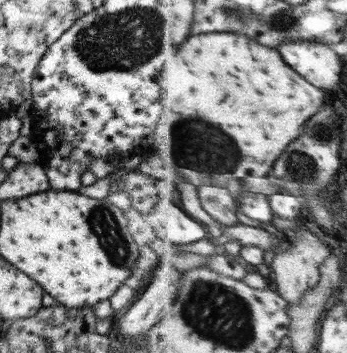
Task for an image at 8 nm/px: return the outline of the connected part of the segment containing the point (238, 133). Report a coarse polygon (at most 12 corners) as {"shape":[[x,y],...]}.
{"shape":[[247,35],[187,39],[160,104],[239,145],[225,175],[265,177],[325,93]]}

